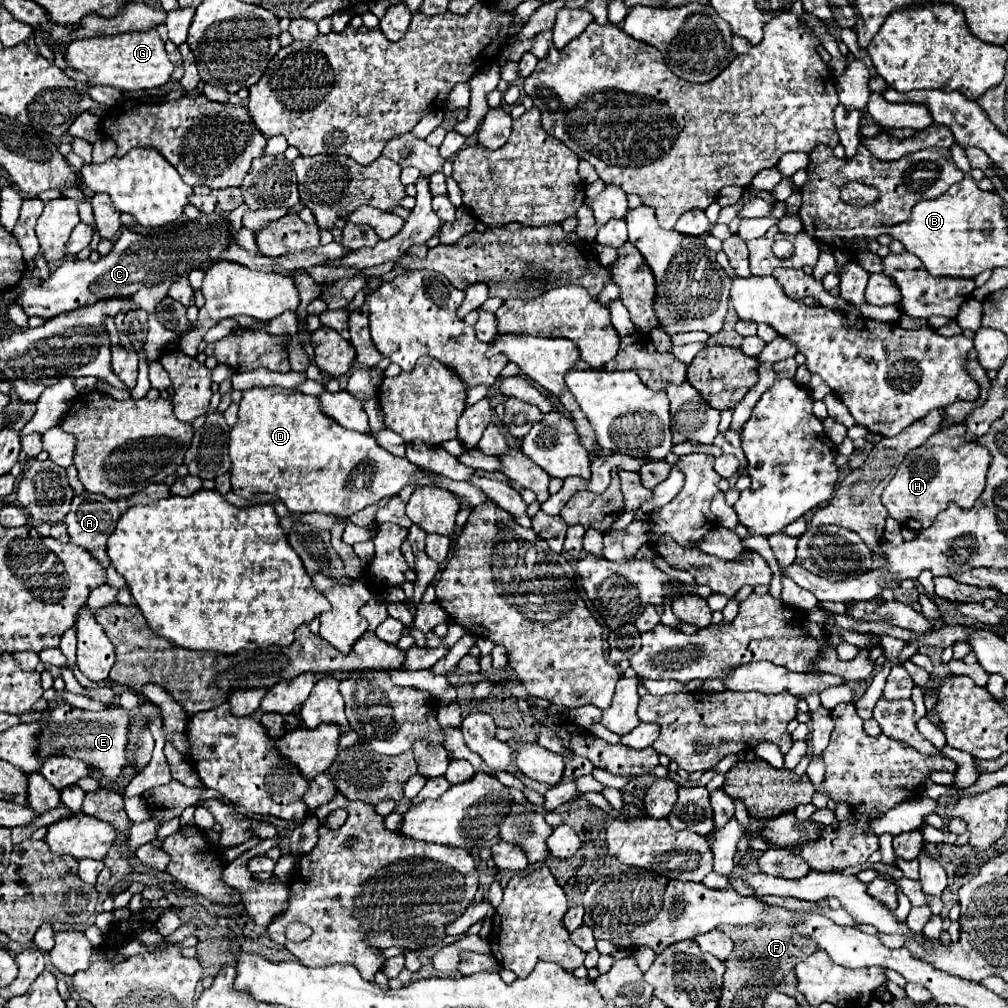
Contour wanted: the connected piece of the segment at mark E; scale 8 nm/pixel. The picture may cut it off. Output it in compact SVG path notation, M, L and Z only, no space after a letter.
M57 702L47 708L47 720L39 732L37 754L47 760L49 756L69 756L83 760L89 768L99 770L103 784L117 784L123 778L123 770L129 766L125 748L129 734L129 714L121 706L111 706L101 712L87 712L67 702Z

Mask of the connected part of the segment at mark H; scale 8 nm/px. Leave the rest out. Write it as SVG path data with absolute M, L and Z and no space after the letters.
M953 424L947 430L939 430L927 438L923 446L911 450L899 464L895 478L885 486L881 500L889 510L889 516L895 518L903 528L929 528L935 516L945 510L945 504L955 502L959 508L967 510L981 496L991 454L981 444L967 442L963 434L963 424Z

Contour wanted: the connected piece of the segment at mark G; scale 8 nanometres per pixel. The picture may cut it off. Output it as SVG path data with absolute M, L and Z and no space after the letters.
M155 30L71 42L65 60L73 70L83 72L89 78L89 84L105 84L123 92L159 88L169 82L169 76L173 72L173 64L167 58L165 44Z

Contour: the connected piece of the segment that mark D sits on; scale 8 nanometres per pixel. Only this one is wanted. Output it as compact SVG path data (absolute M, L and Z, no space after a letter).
M277 386L249 388L239 402L239 420L229 434L229 458L231 458L231 490L249 500L253 494L275 494L289 512L321 512L333 516L351 516L383 498L399 494L405 486L439 486L433 476L421 476L419 466L407 458L391 456L383 450L371 434L361 434L339 426L319 412L319 400L315 396L299 394Z

